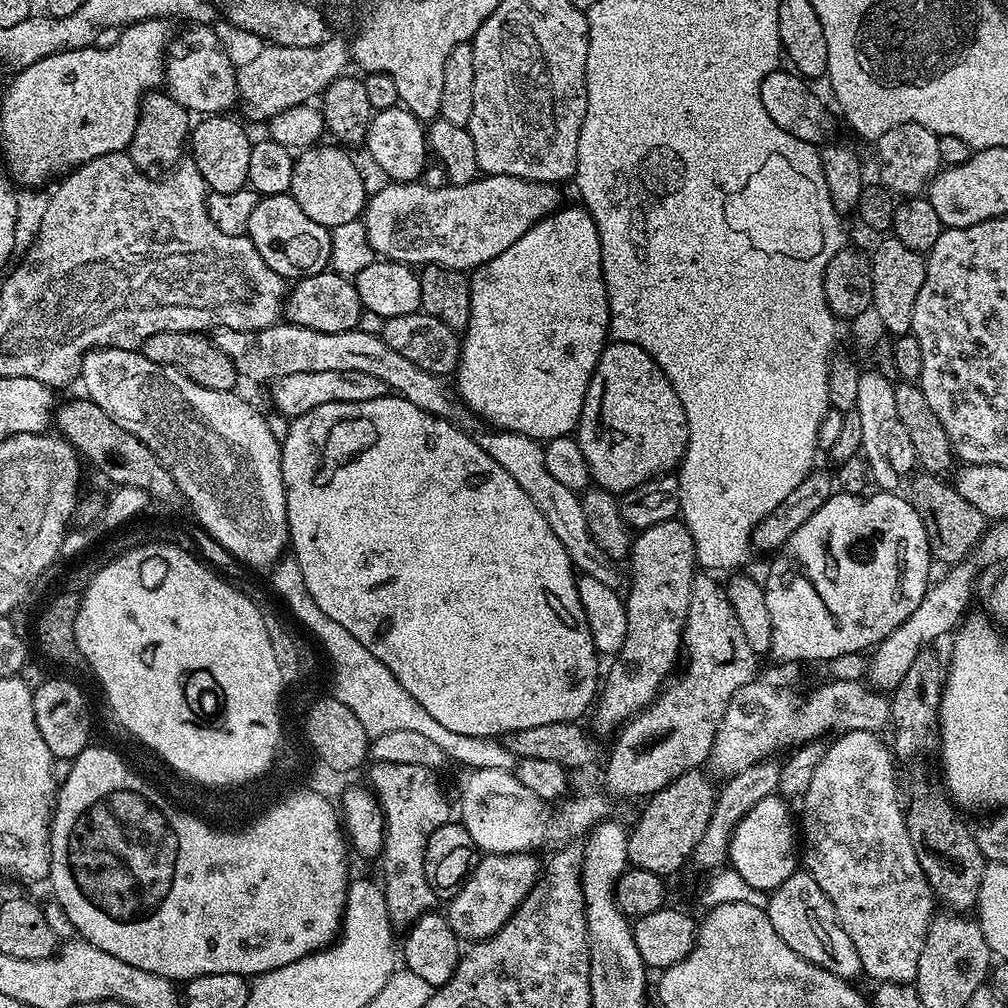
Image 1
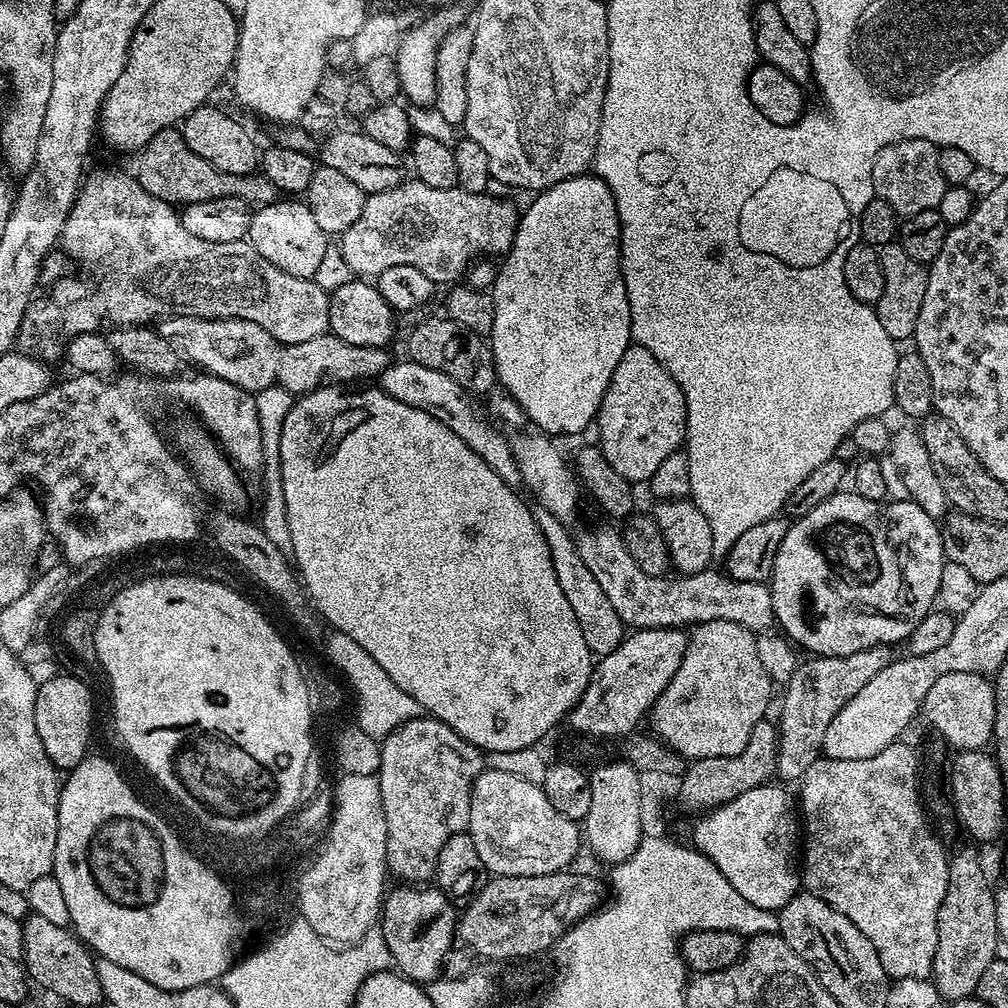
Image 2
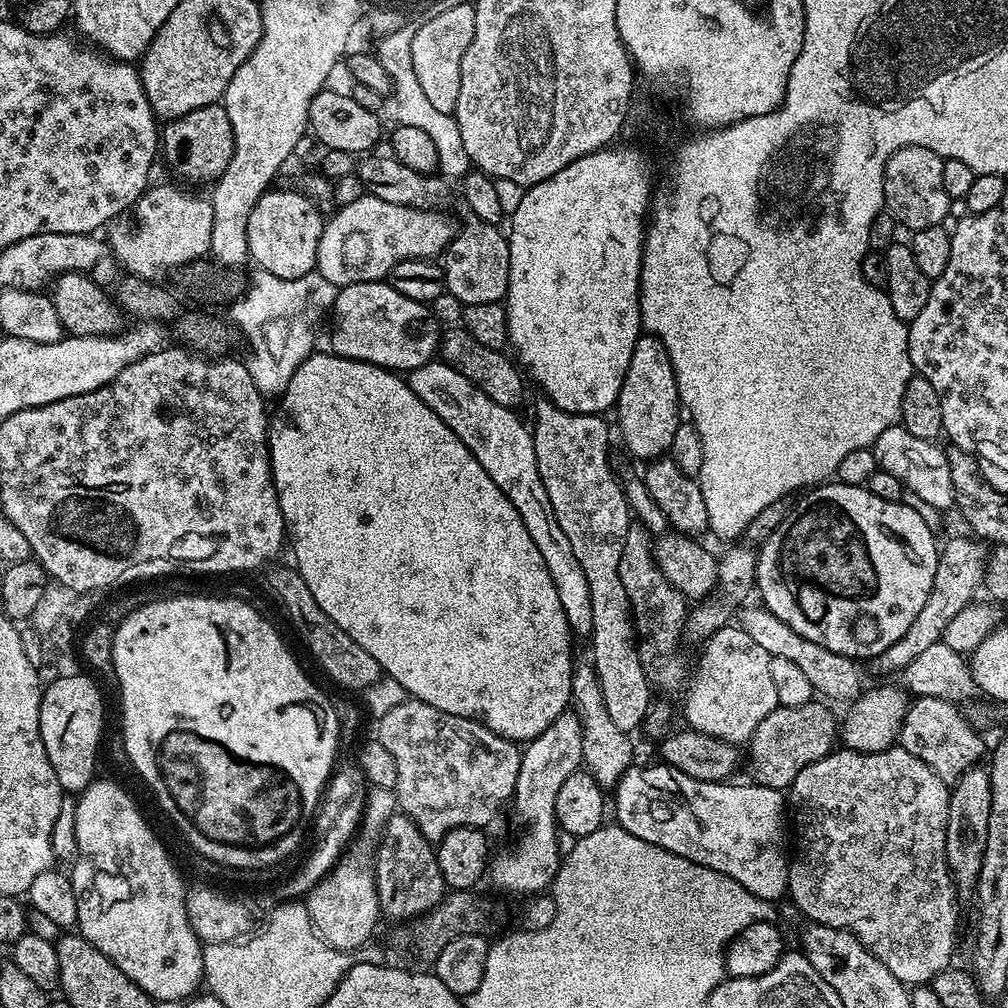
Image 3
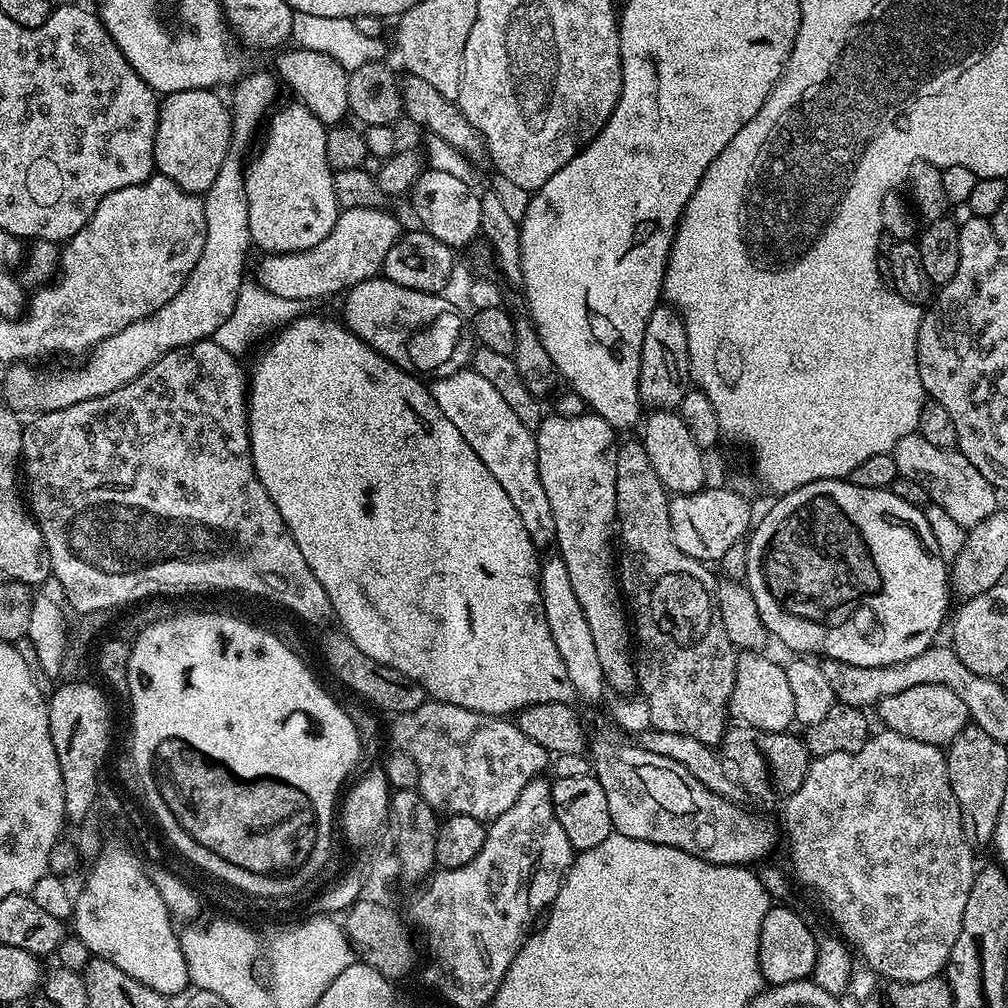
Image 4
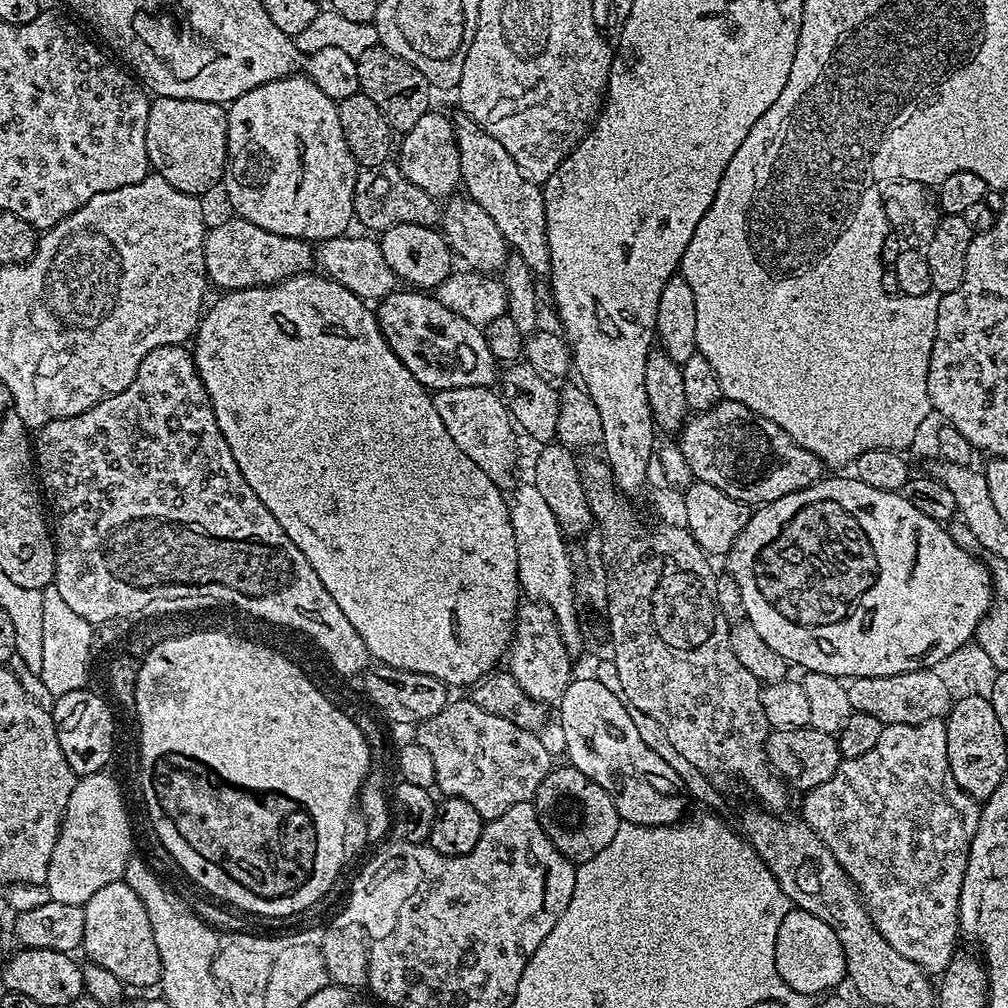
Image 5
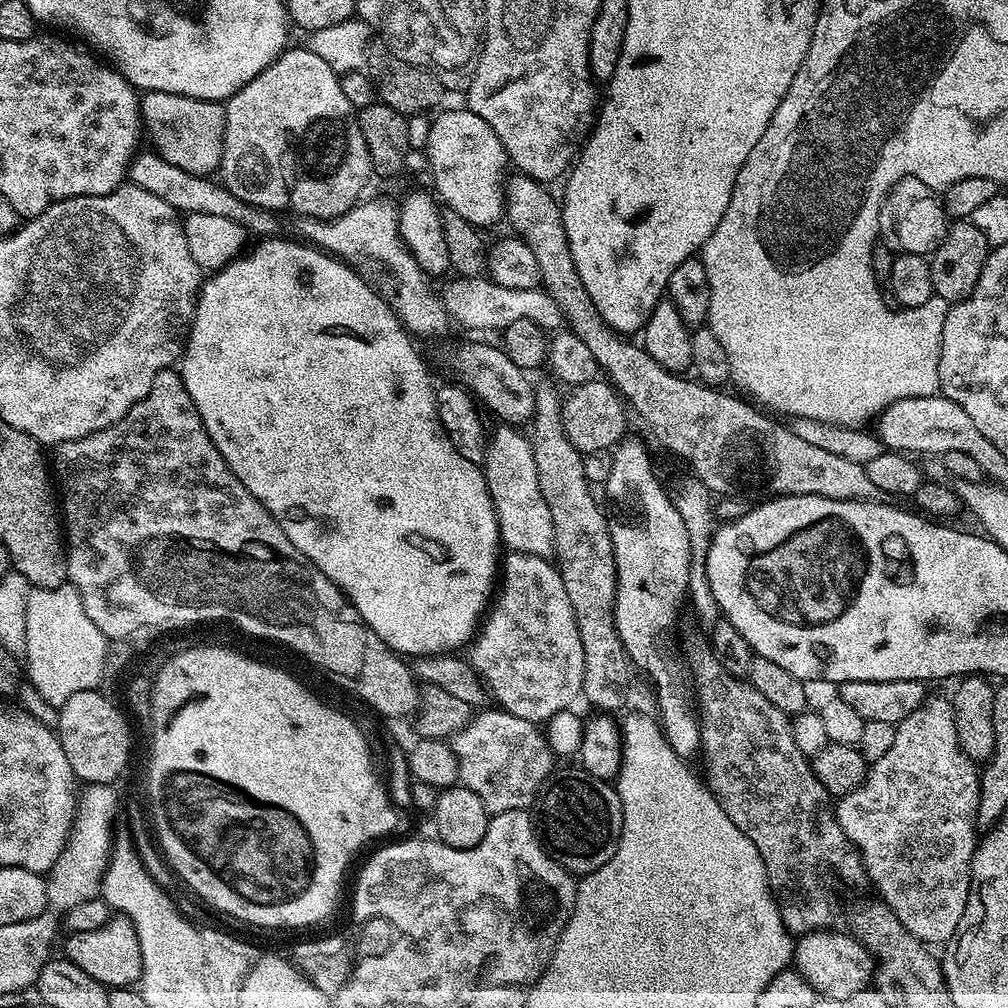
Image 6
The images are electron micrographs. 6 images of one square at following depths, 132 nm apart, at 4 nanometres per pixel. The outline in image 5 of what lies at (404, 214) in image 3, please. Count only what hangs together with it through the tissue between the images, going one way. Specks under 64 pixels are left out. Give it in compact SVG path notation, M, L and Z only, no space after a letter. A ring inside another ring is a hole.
M239 218L224 220L207 229L204 234L204 257L209 281L216 284L224 292L237 292L243 288L266 288L270 284L281 284L291 276L303 276L313 271L314 252L303 240L286 238L278 234L270 234L270 230L262 230L262 226L254 226L254 222L246 222Z

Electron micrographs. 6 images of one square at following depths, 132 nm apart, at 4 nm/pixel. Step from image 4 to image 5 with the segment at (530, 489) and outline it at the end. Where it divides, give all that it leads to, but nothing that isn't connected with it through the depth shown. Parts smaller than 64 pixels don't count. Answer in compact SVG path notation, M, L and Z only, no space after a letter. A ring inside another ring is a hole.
M462 386L461 388L442 388L432 392L434 410L438 410L438 418L446 422L446 430L450 430L450 438L458 442L458 450L483 470L496 484L507 486L512 480L512 467L516 464L517 429L508 414L504 397L492 388L478 386Z

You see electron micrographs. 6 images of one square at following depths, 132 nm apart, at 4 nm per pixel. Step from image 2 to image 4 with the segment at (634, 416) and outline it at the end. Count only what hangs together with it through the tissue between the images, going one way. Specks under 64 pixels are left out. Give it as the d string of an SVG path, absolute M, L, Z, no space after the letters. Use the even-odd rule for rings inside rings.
M658 306L650 314L650 322L646 322L646 334L642 338L638 370L641 405L652 410L679 409L686 391L684 380L686 384L685 373L688 371L686 326L682 322L680 313L671 306ZM680 372L684 372L684 376Z

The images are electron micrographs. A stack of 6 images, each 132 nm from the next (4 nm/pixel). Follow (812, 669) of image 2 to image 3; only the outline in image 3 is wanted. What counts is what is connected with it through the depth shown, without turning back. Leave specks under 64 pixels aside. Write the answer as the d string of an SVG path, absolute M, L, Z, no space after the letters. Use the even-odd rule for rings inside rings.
M972 536L953 540L945 539L936 558L934 586L930 586L926 606L918 610L918 618L914 618L910 630L906 630L906 634L902 634L902 638L898 638L894 646L882 650L882 654L875 657L874 664L877 664L884 672L898 674L903 671L903 668L910 666L910 662L914 662L914 658L919 658L930 646L941 643L946 626L950 626L958 610L962 610L977 599L976 591L978 593L981 591L989 555L989 549L979 539Z

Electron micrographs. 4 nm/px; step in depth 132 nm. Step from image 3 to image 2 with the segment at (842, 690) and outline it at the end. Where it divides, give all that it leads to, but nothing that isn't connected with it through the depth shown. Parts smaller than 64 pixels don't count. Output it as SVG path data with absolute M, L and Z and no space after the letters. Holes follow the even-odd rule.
M596 528L593 532L576 532L574 536L576 542L576 553L582 562L586 562L590 574L594 574L594 579L598 581L598 586L609 600L610 606L614 606L614 611L618 618L632 630L642 628L675 628L679 629L680 624L689 624L695 626L704 623L705 620L725 620L734 622L738 626L748 628L754 634L764 634L769 631L768 627L773 627L774 613L772 610L772 589L767 583L758 582L738 582L723 571L715 572L715 567L709 566L702 572L693 572L691 574L680 574L675 578L677 580L668 580L658 576L646 574L624 545L624 537L619 531L612 528Z

